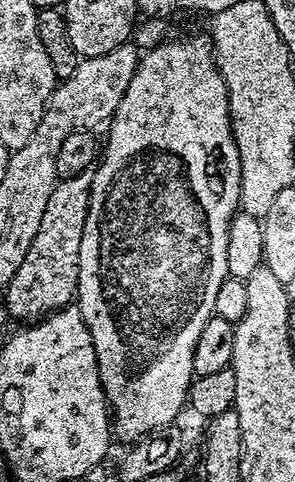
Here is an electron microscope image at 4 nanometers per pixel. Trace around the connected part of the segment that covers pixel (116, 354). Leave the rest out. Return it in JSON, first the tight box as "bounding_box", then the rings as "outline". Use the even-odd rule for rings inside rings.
{"bounding_box":[75,35,241,442],"outline":[[[208,35],[193,36],[190,40],[172,40],[166,39],[164,42],[156,44],[154,48],[148,49],[138,59],[137,69],[131,78],[131,86],[127,86],[127,94],[123,94],[123,102],[119,102],[119,106],[115,110],[113,119],[108,121],[107,129],[109,128],[109,137],[103,140],[103,151],[99,156],[99,163],[96,165],[93,172],[93,181],[91,182],[91,194],[89,195],[89,209],[87,210],[87,222],[83,226],[83,238],[79,242],[79,286],[77,287],[77,294],[75,297],[75,307],[81,312],[81,317],[87,322],[87,328],[91,330],[93,338],[93,345],[95,346],[95,356],[99,362],[99,376],[101,378],[101,385],[105,391],[105,397],[109,403],[109,411],[111,413],[111,432],[114,437],[117,436],[124,442],[132,442],[139,440],[146,436],[151,430],[156,428],[163,428],[174,423],[173,420],[181,412],[181,407],[186,407],[189,398],[189,388],[195,379],[193,370],[193,359],[195,358],[195,346],[199,342],[199,336],[203,334],[203,326],[207,326],[207,322],[217,311],[217,299],[219,298],[219,288],[223,286],[225,280],[230,279],[228,272],[228,238],[229,225],[234,216],[238,213],[241,207],[241,159],[239,158],[239,150],[237,143],[233,137],[233,123],[229,117],[229,87],[223,75],[217,68],[215,53]]]}

